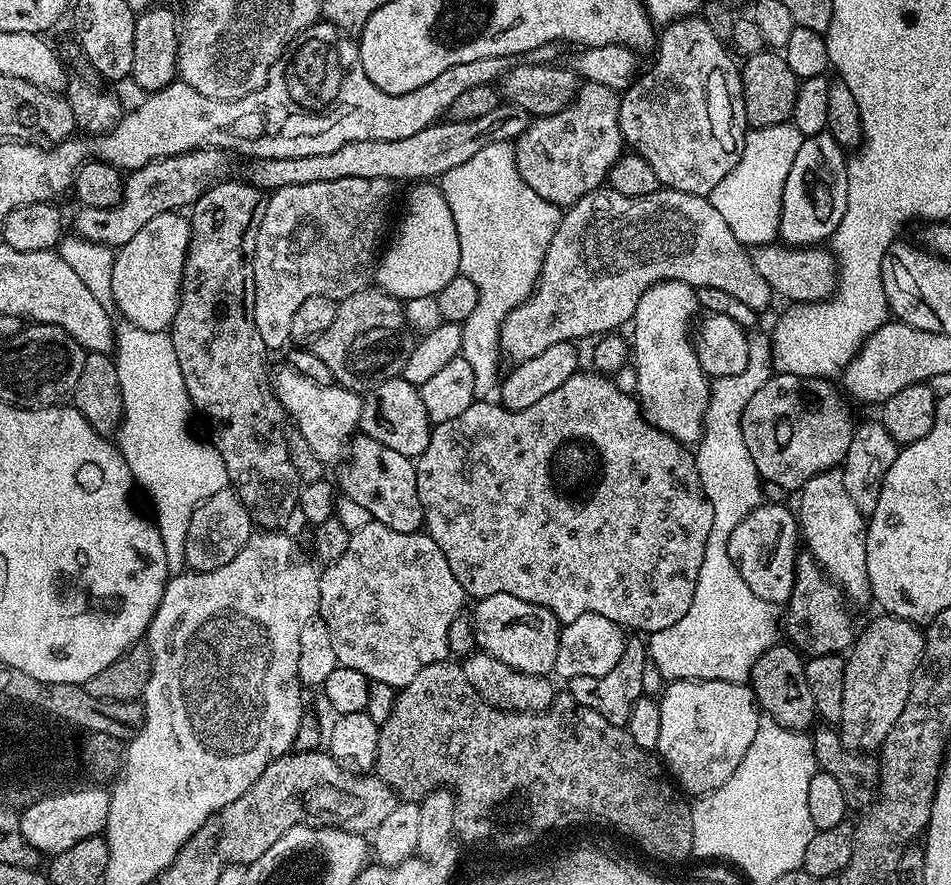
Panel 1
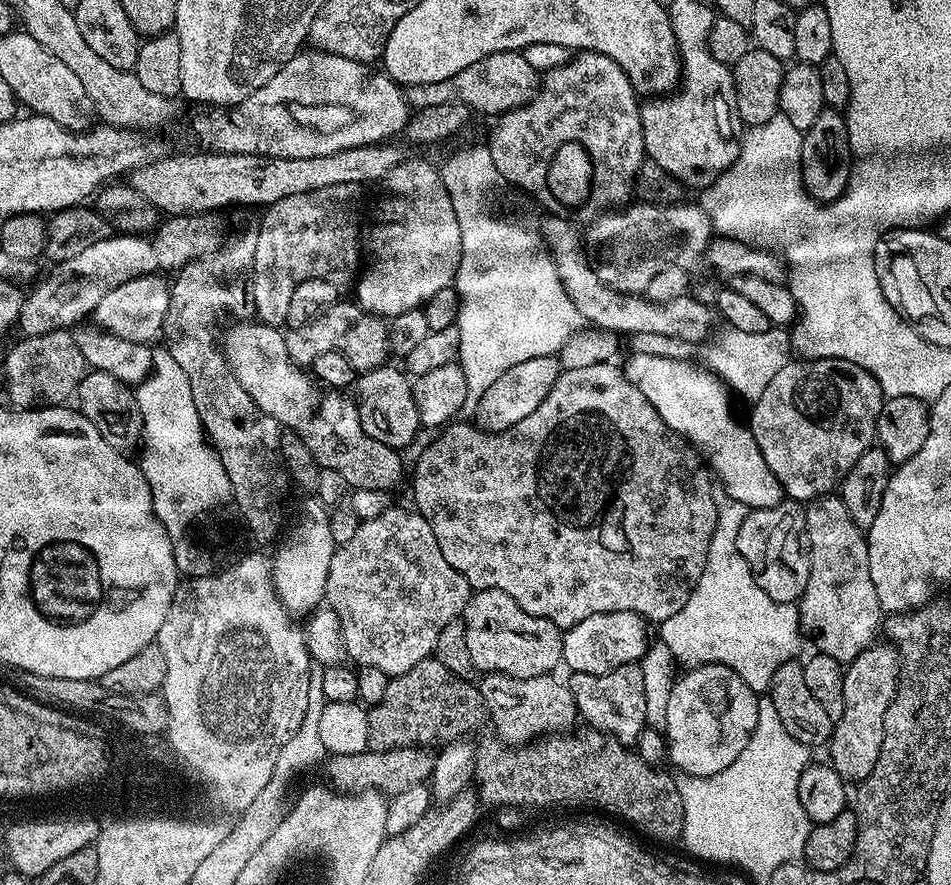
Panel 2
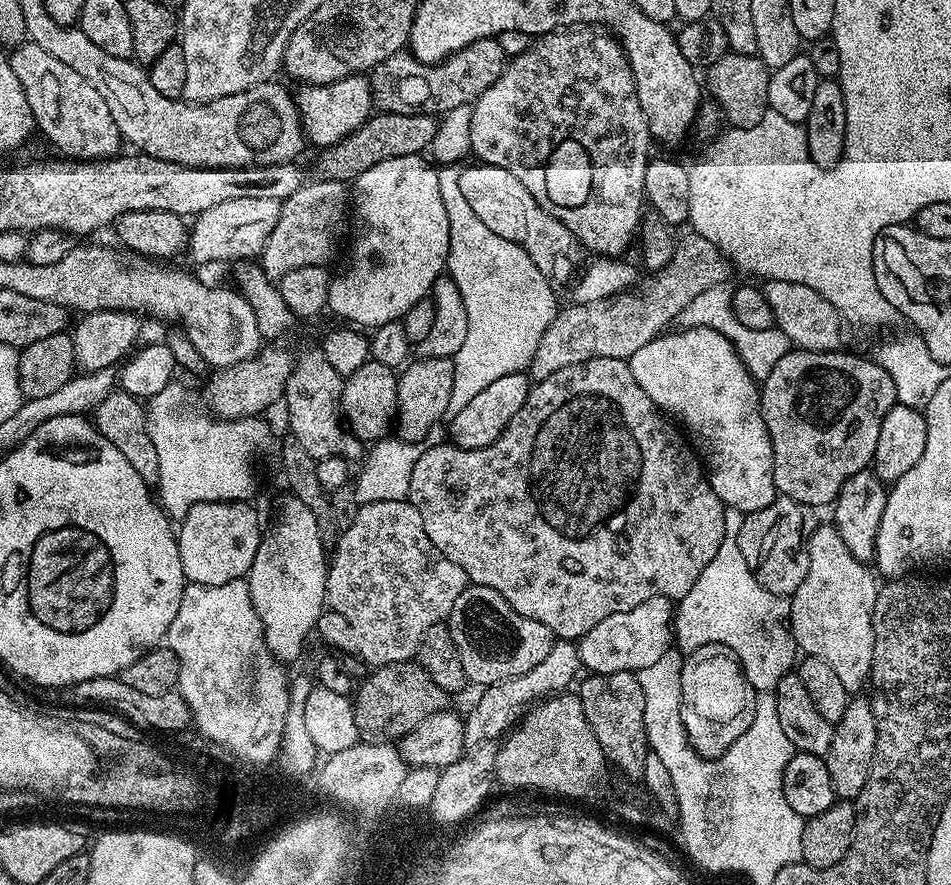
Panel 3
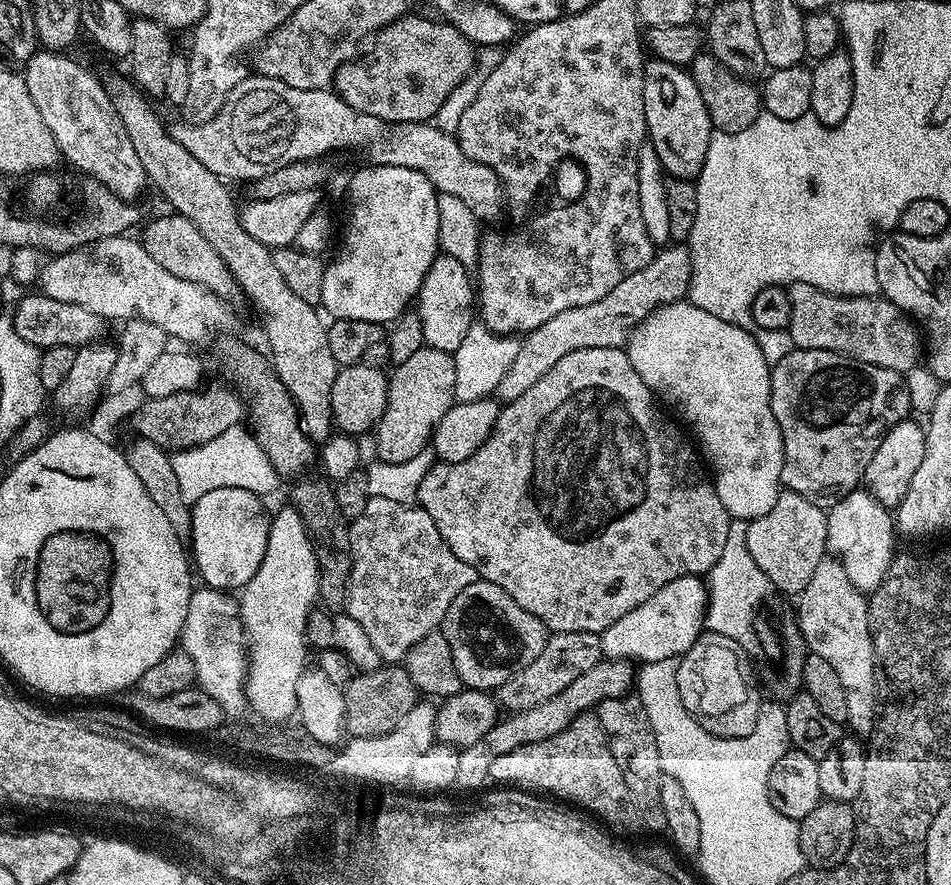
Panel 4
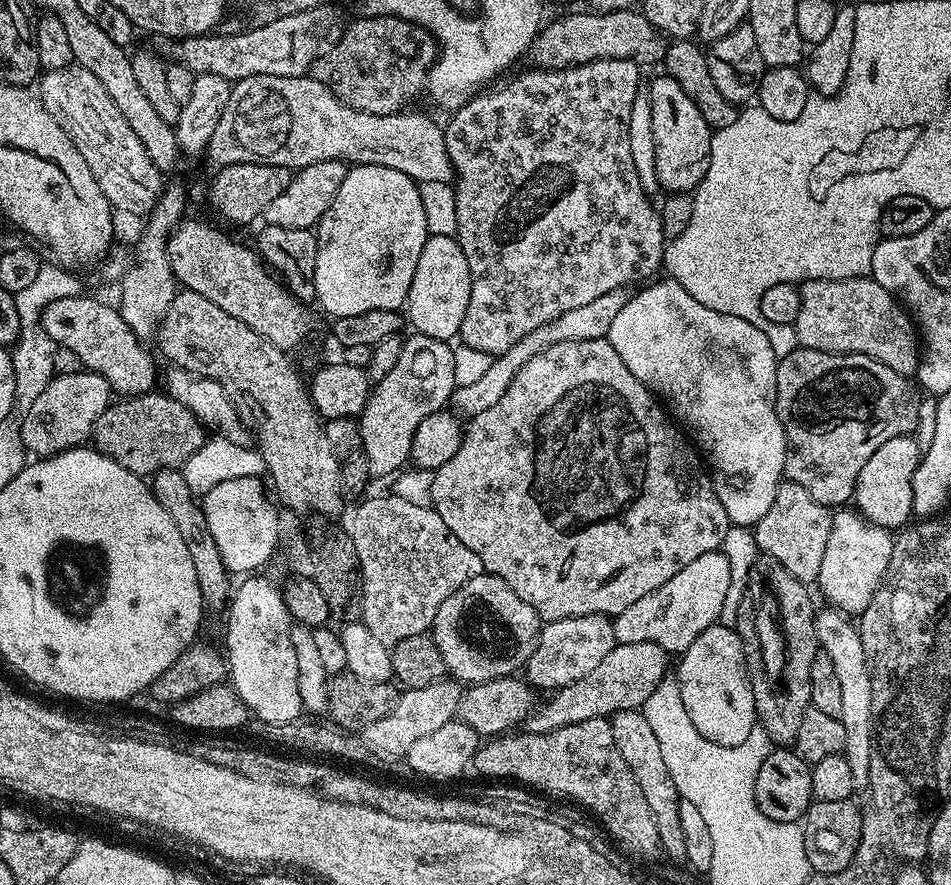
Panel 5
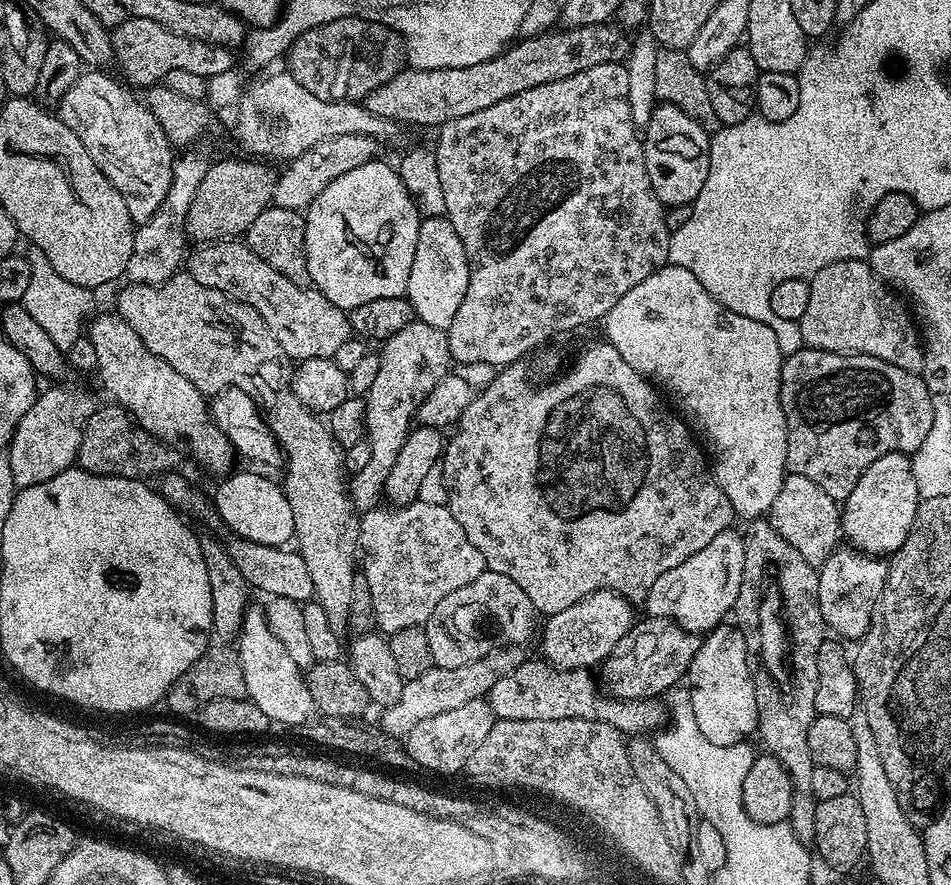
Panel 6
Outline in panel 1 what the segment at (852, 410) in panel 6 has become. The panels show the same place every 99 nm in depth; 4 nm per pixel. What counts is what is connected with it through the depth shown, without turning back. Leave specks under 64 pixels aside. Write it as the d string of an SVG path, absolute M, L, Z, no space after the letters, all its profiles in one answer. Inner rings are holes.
M774 374L746 402L746 410L742 410L742 438L761 481L777 484L782 490L799 490L810 478L843 465L854 423L845 393L832 383L819 376Z

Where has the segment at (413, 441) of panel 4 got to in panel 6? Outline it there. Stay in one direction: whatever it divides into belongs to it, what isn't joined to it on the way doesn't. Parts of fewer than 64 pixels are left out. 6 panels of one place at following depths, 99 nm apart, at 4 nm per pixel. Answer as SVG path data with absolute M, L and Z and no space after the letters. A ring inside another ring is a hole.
M415 319L410 326L398 330L388 340L383 341L379 349L380 365L378 374L367 396L363 397L366 406L366 439L370 446L370 462L363 470L358 470L347 481L346 487L353 508L357 513L369 512L381 503L386 477L390 474L402 442L406 442L408 433L414 424L416 412L422 406L426 394L434 390L436 383L449 375L453 363L448 345L448 333L445 329L426 326L426 322Z

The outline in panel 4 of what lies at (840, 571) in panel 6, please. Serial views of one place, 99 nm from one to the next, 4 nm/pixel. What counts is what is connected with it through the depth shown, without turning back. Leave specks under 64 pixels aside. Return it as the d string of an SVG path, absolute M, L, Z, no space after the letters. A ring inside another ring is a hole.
M857 490L846 494L846 498L827 509L827 514L827 551L840 561L846 570L846 578L854 582L859 592L871 594L880 585L882 578L886 578L886 570L892 565L893 555L897 551L893 513L868 491Z

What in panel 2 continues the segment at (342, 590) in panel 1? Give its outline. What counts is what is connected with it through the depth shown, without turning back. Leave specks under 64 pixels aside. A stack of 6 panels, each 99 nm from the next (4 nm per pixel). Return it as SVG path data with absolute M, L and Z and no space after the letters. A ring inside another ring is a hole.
M389 506L378 518L361 523L350 542L339 545L332 556L330 570L326 574L324 600L334 610L342 628L342 642L349 661L360 666L375 666L389 678L414 670L418 662L429 659L435 653L438 634L446 622L457 619L468 605L474 589L442 558L438 550L438 538L430 530L430 522L415 510Z

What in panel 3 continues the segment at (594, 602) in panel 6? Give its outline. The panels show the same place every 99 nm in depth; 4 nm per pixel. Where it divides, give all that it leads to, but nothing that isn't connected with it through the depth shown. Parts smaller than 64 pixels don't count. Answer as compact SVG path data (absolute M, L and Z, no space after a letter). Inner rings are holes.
M572 642L553 643L550 654L526 674L518 678L506 678L497 684L489 684L476 700L476 705L464 716L465 745L475 746L488 741L499 741L537 702L560 693L568 688L581 675L580 649Z

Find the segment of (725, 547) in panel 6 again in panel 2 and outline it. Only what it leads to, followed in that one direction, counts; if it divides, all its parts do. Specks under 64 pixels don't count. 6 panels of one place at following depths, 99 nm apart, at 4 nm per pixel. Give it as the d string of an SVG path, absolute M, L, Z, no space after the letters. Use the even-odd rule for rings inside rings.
M595 612L590 618L582 618L578 626L567 629L563 633L562 664L569 673L581 672L582 674L606 674L618 666L635 664L644 659L644 653L648 650L650 637L648 637L649 625L638 614L633 612Z

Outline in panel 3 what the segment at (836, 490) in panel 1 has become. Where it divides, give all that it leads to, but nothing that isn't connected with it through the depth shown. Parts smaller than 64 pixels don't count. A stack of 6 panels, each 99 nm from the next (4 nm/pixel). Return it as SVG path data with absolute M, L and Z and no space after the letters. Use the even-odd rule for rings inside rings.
M821 523L816 527L808 543L806 578L802 578L802 586L790 597L788 626L797 649L828 663L834 674L842 678L842 686L846 686L849 694L859 693L856 691L872 674L876 580L877 573L865 561L850 554L835 523Z

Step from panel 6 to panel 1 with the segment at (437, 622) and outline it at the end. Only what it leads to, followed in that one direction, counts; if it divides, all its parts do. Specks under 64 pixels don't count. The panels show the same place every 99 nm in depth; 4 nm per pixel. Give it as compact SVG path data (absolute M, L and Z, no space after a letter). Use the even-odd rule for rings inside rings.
M514 594L481 596L475 604L476 609L471 609L470 615L479 651L526 674L548 676L555 669L561 625L550 610L522 602L522 598L514 598Z

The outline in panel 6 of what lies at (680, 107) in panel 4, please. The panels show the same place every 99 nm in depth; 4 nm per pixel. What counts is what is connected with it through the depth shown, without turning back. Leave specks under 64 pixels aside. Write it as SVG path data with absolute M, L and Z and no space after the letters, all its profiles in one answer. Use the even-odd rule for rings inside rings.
M660 102L650 114L650 122L642 129L642 143L646 174L650 174L650 186L665 209L693 204L702 186L706 186L706 174L710 174L710 133L698 122L694 122L690 114L678 110L678 106Z

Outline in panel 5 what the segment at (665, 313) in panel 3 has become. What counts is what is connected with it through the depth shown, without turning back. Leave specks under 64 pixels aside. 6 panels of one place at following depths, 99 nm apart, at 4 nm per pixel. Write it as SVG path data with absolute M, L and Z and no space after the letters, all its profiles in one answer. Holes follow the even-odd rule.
M625 289L612 290L610 294L602 294L602 298L594 298L594 302L589 302L587 306L566 310L566 314L546 322L546 326L538 326L538 330L526 334L526 338L522 338L522 342L518 342L510 350L503 352L501 356L495 357L490 370L486 370L486 374L482 374L482 378L478 378L478 382L472 382L470 386L457 386L452 392L451 411L461 418L471 418L482 414L482 410L494 406L494 402L498 402L498 398L502 398L502 394L506 394L506 388L514 382L514 374L518 374L518 370L522 370L522 366L526 366L526 362L530 362L530 358L534 358L534 354L542 354L542 350L554 346L558 342L586 342L587 340L605 339L610 330L610 322L614 322L618 310L622 310L622 306L628 298L629 293Z

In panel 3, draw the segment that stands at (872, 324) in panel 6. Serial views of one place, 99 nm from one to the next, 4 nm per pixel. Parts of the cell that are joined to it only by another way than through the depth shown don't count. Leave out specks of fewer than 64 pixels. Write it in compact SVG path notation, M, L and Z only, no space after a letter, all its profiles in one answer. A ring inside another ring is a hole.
M769 280L763 285L766 302L770 302L770 310L774 310L776 327L786 334L789 345L806 352L834 352L841 347L844 340L845 321L840 312L822 294L810 290L810 286L802 286L785 280Z

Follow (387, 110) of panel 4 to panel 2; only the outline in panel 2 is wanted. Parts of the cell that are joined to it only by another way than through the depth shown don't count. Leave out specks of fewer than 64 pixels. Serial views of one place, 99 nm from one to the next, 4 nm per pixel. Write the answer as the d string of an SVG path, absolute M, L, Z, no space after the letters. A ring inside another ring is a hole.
M517 50L486 54L478 58L474 66L466 66L466 70L454 74L449 80L411 85L406 95L413 109L438 106L442 102L462 102L471 108L473 113L485 112L486 115L492 116L491 118L496 118L511 108L530 102L541 83L541 73L536 72L530 62L526 62L523 51Z

